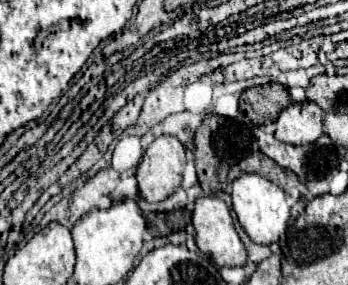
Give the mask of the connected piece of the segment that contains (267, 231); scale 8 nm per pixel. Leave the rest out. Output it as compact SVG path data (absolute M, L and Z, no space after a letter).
M242 174L232 182L230 196L232 196L232 208L238 216L238 222L246 230L252 242L264 244L264 246L278 242L280 234L288 228L290 206L286 202L286 194L276 184L272 184L268 178L260 174Z

